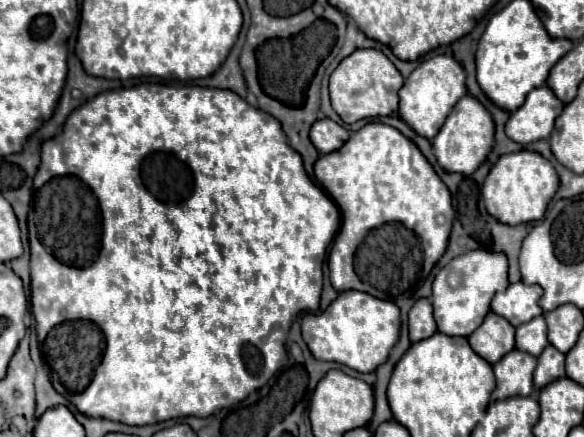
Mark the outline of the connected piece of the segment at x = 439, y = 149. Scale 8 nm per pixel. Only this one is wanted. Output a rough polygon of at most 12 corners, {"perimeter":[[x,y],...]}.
{"perimeter":[[467,94],[433,138],[443,170],[469,176],[491,152],[491,114]]}

